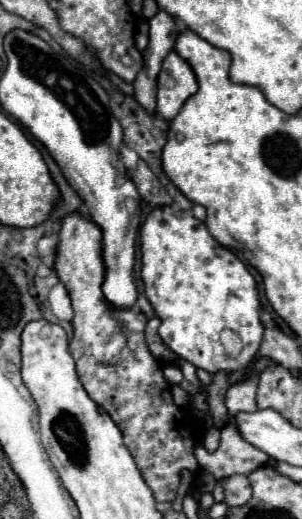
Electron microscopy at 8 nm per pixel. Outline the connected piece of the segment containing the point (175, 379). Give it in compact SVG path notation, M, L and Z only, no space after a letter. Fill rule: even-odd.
M171 364L163 366L163 376L165 376L165 380L171 382L171 384L181 384L181 382L183 382L183 374L181 374L181 370L175 368L175 366L171 366Z

